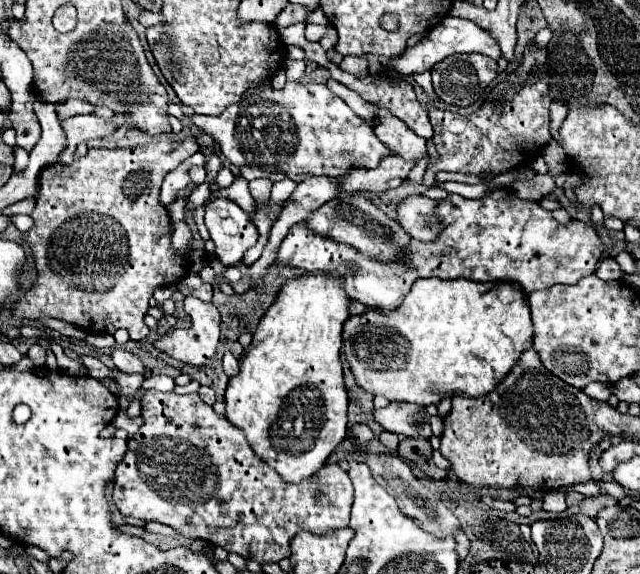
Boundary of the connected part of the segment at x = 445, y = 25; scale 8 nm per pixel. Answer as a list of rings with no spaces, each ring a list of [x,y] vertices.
[[[446,16],[414,48],[406,48],[406,54],[392,58],[384,70],[390,72],[390,74],[412,76],[412,74],[420,74],[420,72],[432,70],[434,64],[442,62],[444,58],[448,58],[452,54],[466,54],[466,52],[482,52],[482,54],[486,54],[486,56],[490,56],[494,60],[500,60],[500,56],[502,56],[496,40],[486,30],[482,30],[478,24],[474,24],[472,20],[466,20],[466,18]]]

